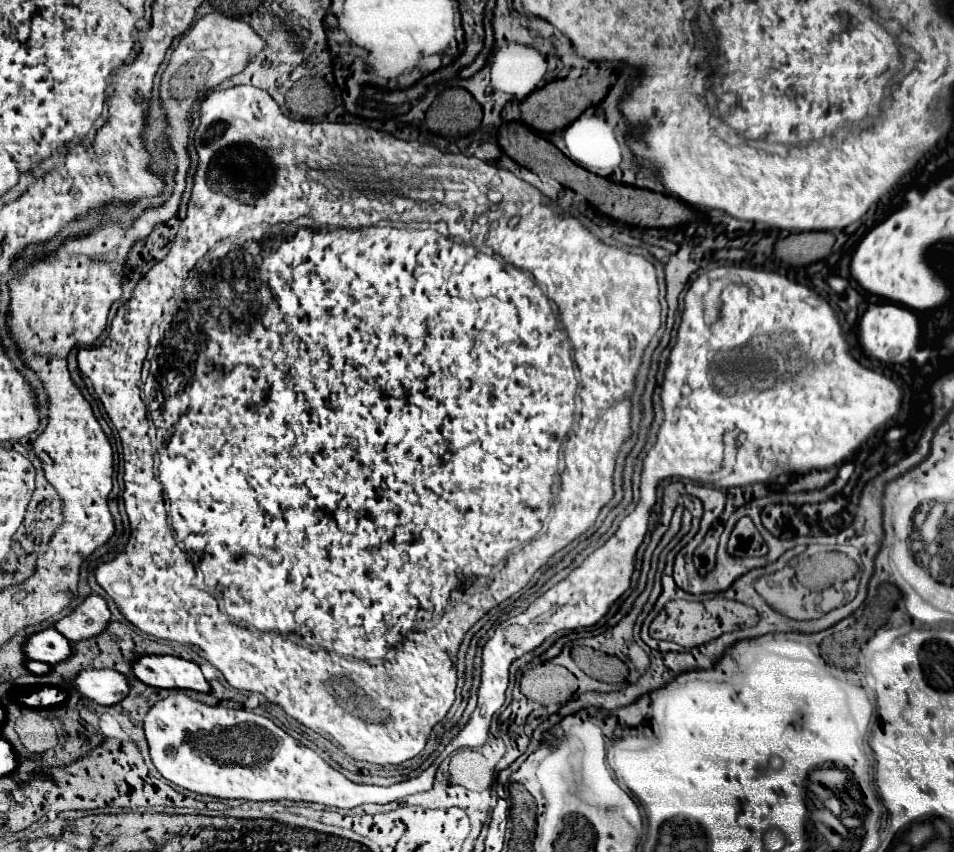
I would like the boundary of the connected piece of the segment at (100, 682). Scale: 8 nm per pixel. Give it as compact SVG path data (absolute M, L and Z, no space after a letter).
M88 669L80 671L64 689L76 691L98 705L116 705L128 695L128 681L112 669Z

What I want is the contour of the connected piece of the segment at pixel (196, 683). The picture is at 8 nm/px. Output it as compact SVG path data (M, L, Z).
M172 655L138 657L132 663L132 673L142 683L158 689L194 689L200 693L210 691L198 663Z

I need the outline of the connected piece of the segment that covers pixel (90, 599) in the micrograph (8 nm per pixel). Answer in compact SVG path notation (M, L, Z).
M92 593L70 615L56 621L54 629L66 635L66 639L74 643L74 641L82 641L82 639L100 635L108 619L110 619L110 611L108 611L106 601L100 595Z

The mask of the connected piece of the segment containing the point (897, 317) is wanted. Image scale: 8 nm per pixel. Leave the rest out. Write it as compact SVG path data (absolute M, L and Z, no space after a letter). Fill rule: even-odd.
M892 302L870 304L858 325L860 347L876 365L906 363L910 359L910 353L918 347L918 335L920 335L920 325L916 315L910 309L898 307L898 304Z

